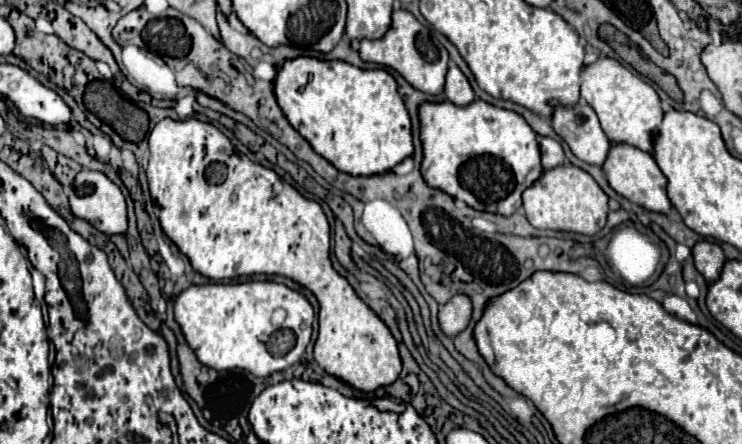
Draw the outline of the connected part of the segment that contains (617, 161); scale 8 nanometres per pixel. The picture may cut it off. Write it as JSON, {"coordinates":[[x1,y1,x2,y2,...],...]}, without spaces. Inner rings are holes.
{"coordinates":[[612,143,608,157,602,165,602,171,606,173,606,179,610,183,610,187,626,197,628,201,642,205,648,211,658,211,658,213,668,213,670,211,670,199,666,197,666,177,662,175,662,171,658,169,656,161,652,159,650,153,632,147,628,143]]}

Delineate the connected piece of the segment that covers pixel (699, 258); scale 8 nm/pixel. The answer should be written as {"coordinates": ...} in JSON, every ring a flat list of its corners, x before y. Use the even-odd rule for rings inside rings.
{"coordinates":[[698,241,692,249,692,257,694,257,694,265,696,269,706,277,706,281,714,281,720,275,720,269,726,261,724,251,720,249,718,243,712,241]]}

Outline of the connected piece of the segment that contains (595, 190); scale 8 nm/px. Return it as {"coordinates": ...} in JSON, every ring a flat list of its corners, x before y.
{"coordinates":[[558,165,556,169,544,169,542,175,522,193,524,211,528,221,538,229,574,231,582,235,598,233,608,215,608,197,598,183,576,165]]}

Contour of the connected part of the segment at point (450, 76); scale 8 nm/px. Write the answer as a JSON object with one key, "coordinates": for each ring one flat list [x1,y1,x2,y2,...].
{"coordinates":[[450,61,450,67,448,67,448,73,446,73,444,95,454,105,468,105,468,103,472,103,476,99,468,79,464,77,464,73,452,61]]}

